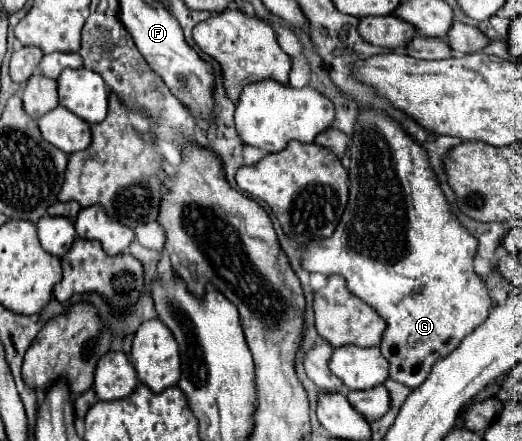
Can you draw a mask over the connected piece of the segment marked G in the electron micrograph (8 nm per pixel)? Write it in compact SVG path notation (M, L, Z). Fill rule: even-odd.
M362 110L358 114L358 124L354 128L354 136L352 136L352 160L350 160L350 200L348 206L344 210L344 216L340 220L340 224L336 226L334 234L330 238L324 240L310 240L304 244L302 248L302 268L306 272L320 272L324 276L332 276L332 274L340 274L346 280L346 288L358 296L360 300L364 300L366 304L370 304L386 322L386 330L382 334L382 342L380 342L380 350L382 356L390 362L390 378L398 380L400 384L406 384L408 388L418 388L430 374L430 368L434 366L434 362L438 362L440 358L448 356L470 332L474 332L474 328L478 324L482 324L488 318L488 308L490 308L490 298L488 298L488 288L482 282L482 278L474 272L474 254L476 254L476 238L460 226L460 222L456 220L456 216L450 212L450 206L440 190L440 184L436 180L436 174L432 172L430 164L428 164L428 154L424 152L424 148L414 142L410 136L404 134L404 130L400 128L400 124L396 124L396 120L388 118L386 114L378 114L372 110Z

